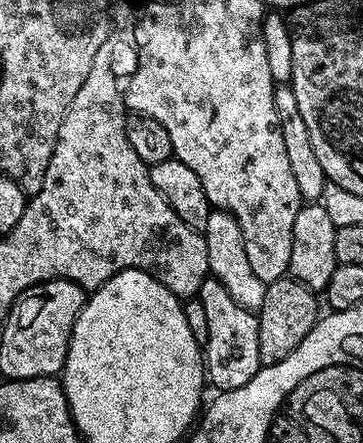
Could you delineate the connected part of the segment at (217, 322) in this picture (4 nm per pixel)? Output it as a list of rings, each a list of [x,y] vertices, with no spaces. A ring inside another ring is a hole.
[[[211,278],[202,282],[200,295],[202,307],[206,310],[207,342],[202,346],[202,355],[206,361],[206,380],[220,392],[229,392],[238,386],[246,386],[254,374],[261,370],[258,358],[258,322],[257,313],[246,310],[230,298],[226,286]]]

